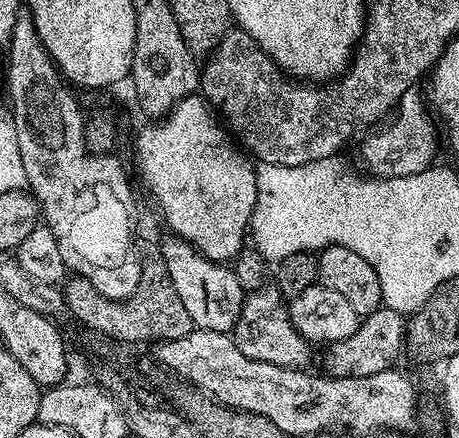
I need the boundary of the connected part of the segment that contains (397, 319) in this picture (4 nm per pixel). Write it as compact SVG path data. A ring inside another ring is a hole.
M380 306L377 312L366 315L360 321L357 332L353 336L345 336L345 340L332 342L323 354L324 375L333 378L356 378L357 376L373 376L377 372L385 372L396 365L399 357L404 357L407 340L408 319L388 306Z

